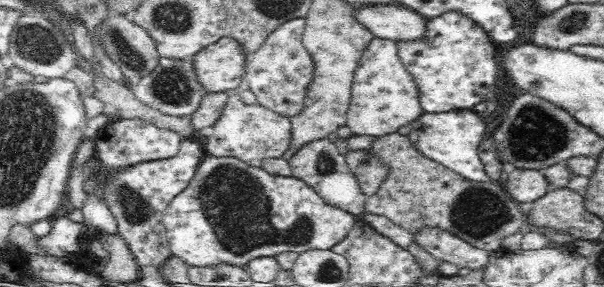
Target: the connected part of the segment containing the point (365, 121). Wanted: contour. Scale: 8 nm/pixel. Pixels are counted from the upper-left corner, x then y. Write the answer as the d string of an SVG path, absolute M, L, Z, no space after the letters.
M375 37L362 52L354 72L346 125L353 135L385 137L421 117L422 113L417 83L405 69L396 42Z

